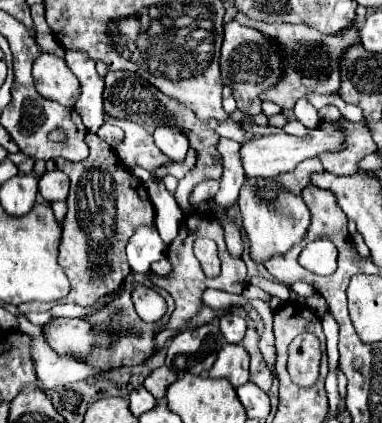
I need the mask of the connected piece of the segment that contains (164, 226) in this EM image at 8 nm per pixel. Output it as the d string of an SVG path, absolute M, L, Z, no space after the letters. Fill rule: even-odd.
M152 177L144 185L154 210L156 210L156 228L160 232L160 238L166 246L170 246L174 236L178 234L184 214L178 208L174 196L168 192L161 180Z

